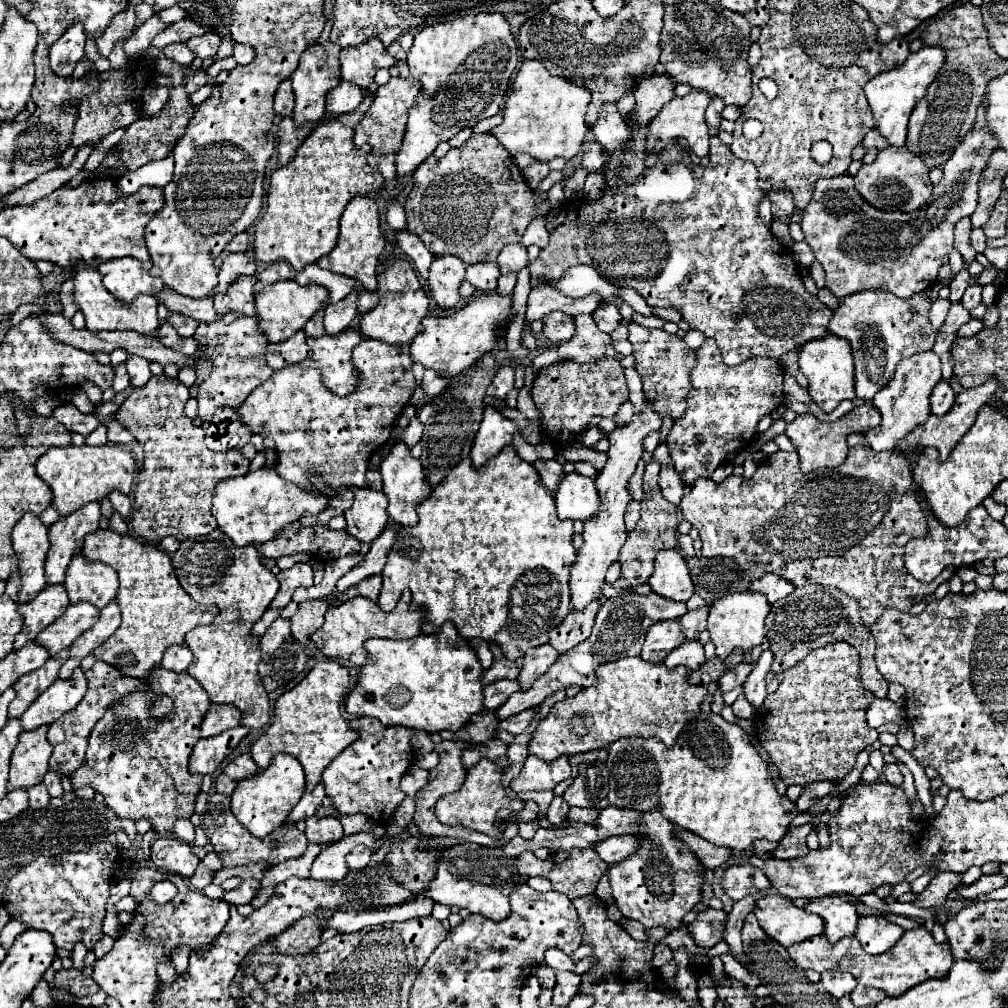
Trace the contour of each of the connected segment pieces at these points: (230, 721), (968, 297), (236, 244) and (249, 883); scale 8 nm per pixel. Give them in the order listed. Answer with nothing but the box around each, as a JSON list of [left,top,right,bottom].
[[201,704,241,738],[961,284,981,312],[215,232,249,268],[221,880,259,904]]

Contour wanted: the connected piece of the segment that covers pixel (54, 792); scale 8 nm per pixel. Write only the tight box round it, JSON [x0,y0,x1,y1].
[43,772,63,798]

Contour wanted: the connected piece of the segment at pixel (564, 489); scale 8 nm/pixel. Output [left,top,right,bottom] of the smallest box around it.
[555,472,601,520]

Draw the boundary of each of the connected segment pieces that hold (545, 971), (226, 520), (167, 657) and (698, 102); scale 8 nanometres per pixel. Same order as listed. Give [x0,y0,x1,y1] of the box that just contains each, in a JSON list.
[[539,966,555,988],[211,468,325,546],[161,646,193,672],[647,90,711,156]]

